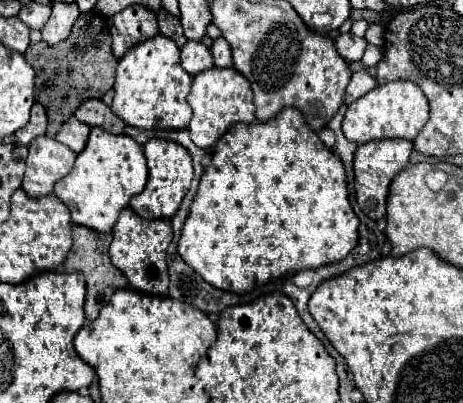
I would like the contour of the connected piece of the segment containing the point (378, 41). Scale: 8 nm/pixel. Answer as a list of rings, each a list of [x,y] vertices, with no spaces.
[[[379,23],[371,25],[366,34],[367,42],[382,47],[384,45],[385,27]]]

